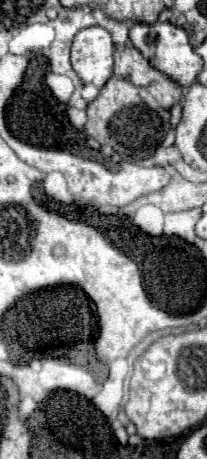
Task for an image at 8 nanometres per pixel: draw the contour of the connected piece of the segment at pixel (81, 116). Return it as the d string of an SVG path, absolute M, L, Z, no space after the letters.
M62 102L66 106L66 116L71 124L77 129L82 130L87 121L86 108L74 108L68 102Z

